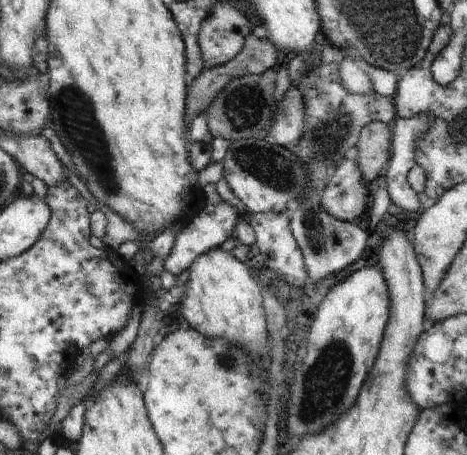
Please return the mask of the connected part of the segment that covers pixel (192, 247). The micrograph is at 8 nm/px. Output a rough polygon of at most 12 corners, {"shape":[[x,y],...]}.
{"shape":[[225,200],[203,203],[177,230],[164,269],[180,275],[234,237],[243,218]]}

